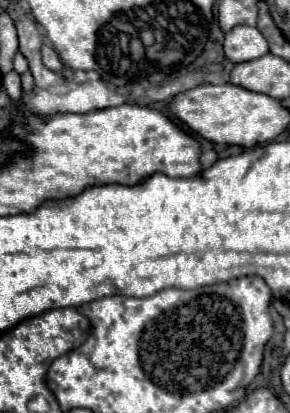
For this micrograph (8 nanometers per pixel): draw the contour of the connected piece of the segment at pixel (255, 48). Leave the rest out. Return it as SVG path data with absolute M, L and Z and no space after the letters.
M236 25L226 33L224 39L224 55L232 63L244 63L258 59L268 53L268 41L264 35L250 25Z

